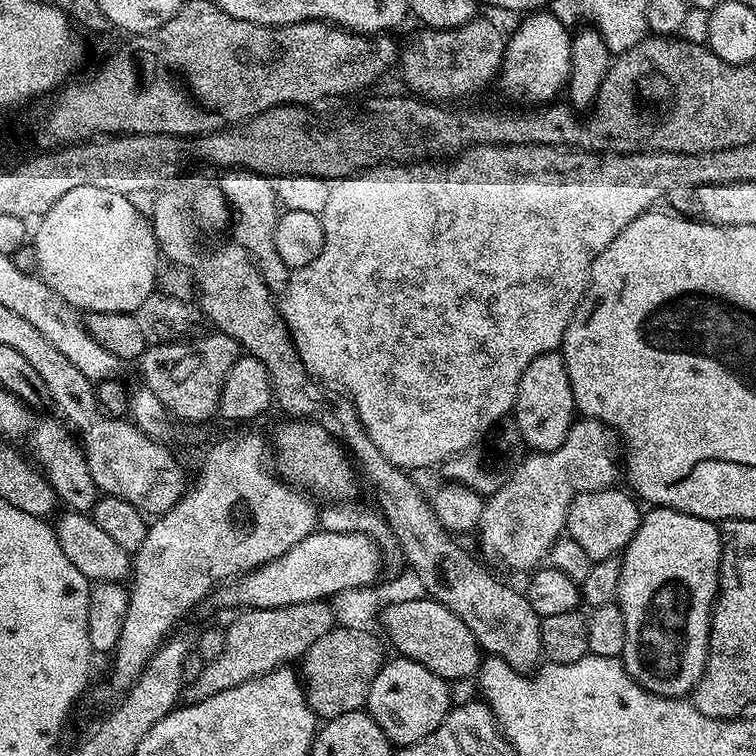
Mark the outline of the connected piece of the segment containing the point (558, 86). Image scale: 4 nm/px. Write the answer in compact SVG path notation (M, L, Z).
M537 10L525 15L524 20L516 29L512 36L507 37L504 45L504 61L500 64L500 74L498 84L504 87L504 92L508 96L513 96L516 100L540 100L536 102L552 102L556 96L565 91L570 70L570 50L572 49L572 36L569 25L564 24L551 11Z

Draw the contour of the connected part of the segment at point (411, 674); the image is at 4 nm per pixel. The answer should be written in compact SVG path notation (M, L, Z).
M403 658L389 659L381 668L378 678L374 678L374 686L370 686L370 694L366 710L382 726L386 738L393 745L403 746L413 744L426 734L434 734L438 726L446 718L446 714L452 711L454 699L449 681L442 679L434 670L426 670L416 660Z

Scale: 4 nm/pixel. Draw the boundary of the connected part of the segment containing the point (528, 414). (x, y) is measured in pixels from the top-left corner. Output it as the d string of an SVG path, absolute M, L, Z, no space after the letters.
M559 351L547 352L530 366L526 366L526 374L522 374L522 382L518 382L518 398L514 409L514 419L518 422L518 430L522 430L522 438L529 449L537 452L553 452L566 442L566 434L570 434L574 423L576 403L570 390L570 374L566 374L566 362Z

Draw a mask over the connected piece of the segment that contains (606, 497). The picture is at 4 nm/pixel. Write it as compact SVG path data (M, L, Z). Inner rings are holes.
M613 486L583 492L574 498L568 508L567 535L572 536L574 542L578 542L578 546L582 546L582 550L586 550L586 554L590 554L594 562L620 556L630 538L634 538L642 519L642 508L637 497L627 491L619 492L618 489L619 487Z

